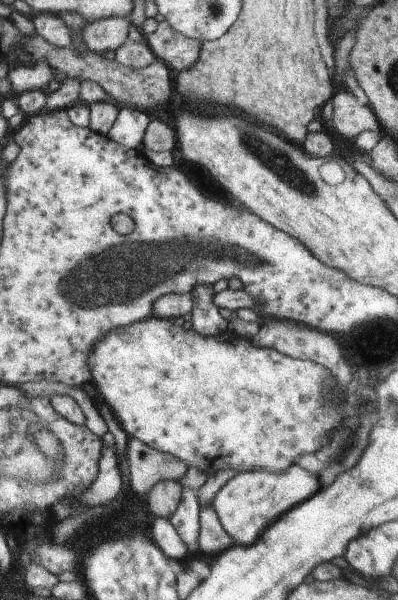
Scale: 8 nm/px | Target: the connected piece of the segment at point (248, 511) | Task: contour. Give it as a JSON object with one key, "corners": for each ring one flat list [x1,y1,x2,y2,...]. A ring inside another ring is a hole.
{"corners":[[293,465,283,475,273,475,259,470,239,472,219,490,212,505,223,527,231,534,235,543,248,546,257,543,267,528,299,503,310,500,317,491,319,491,319,479,299,465]]}

